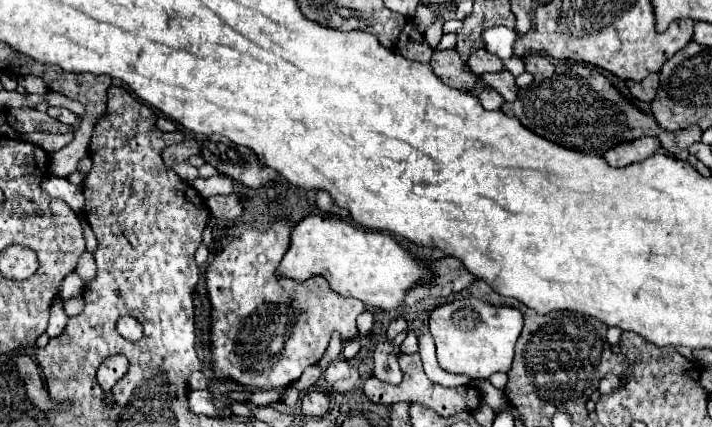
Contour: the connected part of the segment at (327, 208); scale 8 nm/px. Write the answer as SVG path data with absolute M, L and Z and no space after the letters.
M317 191L315 203L317 203L317 207L319 207L323 213L327 213L327 215L335 215L335 217L341 217L341 219L347 219L347 217L349 217L349 211L337 207L327 191Z

